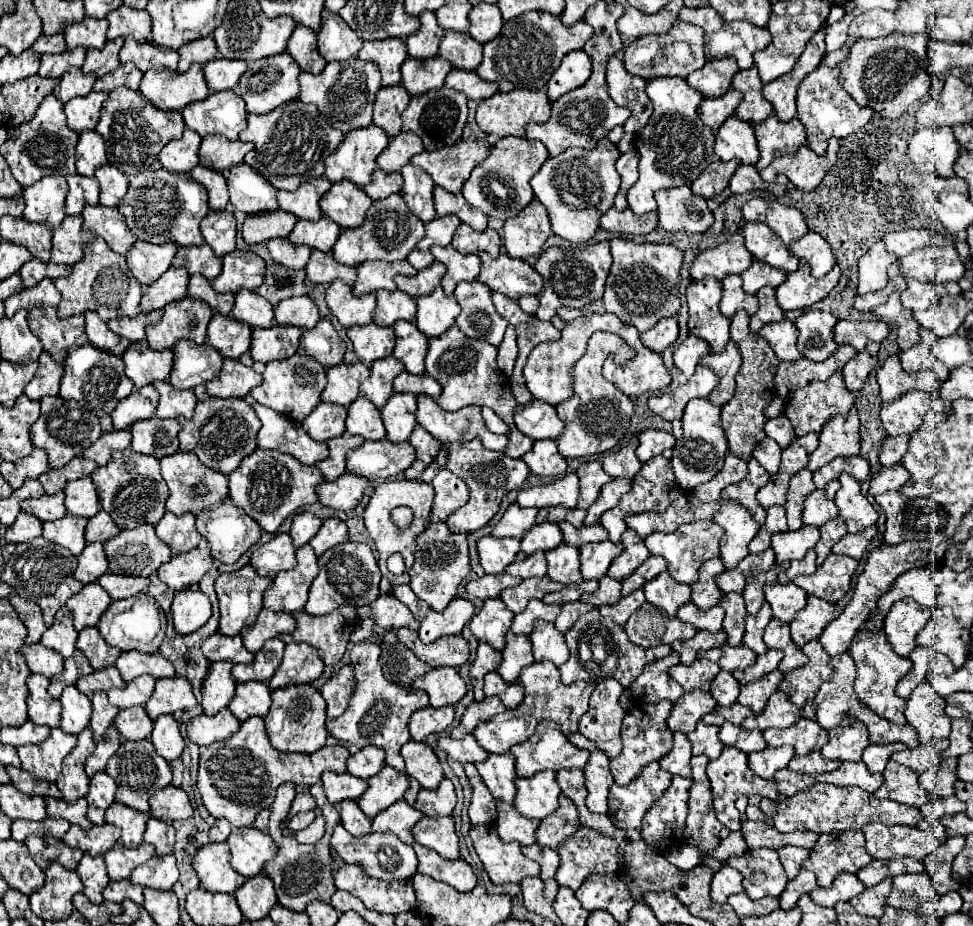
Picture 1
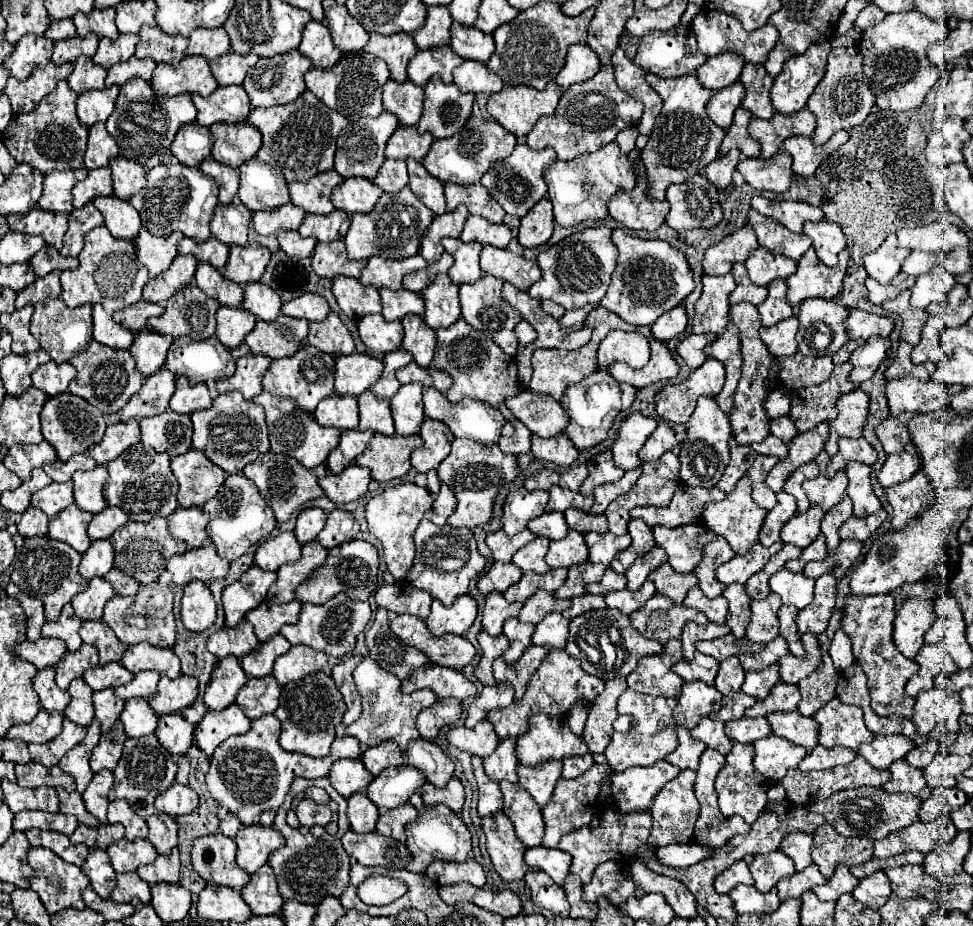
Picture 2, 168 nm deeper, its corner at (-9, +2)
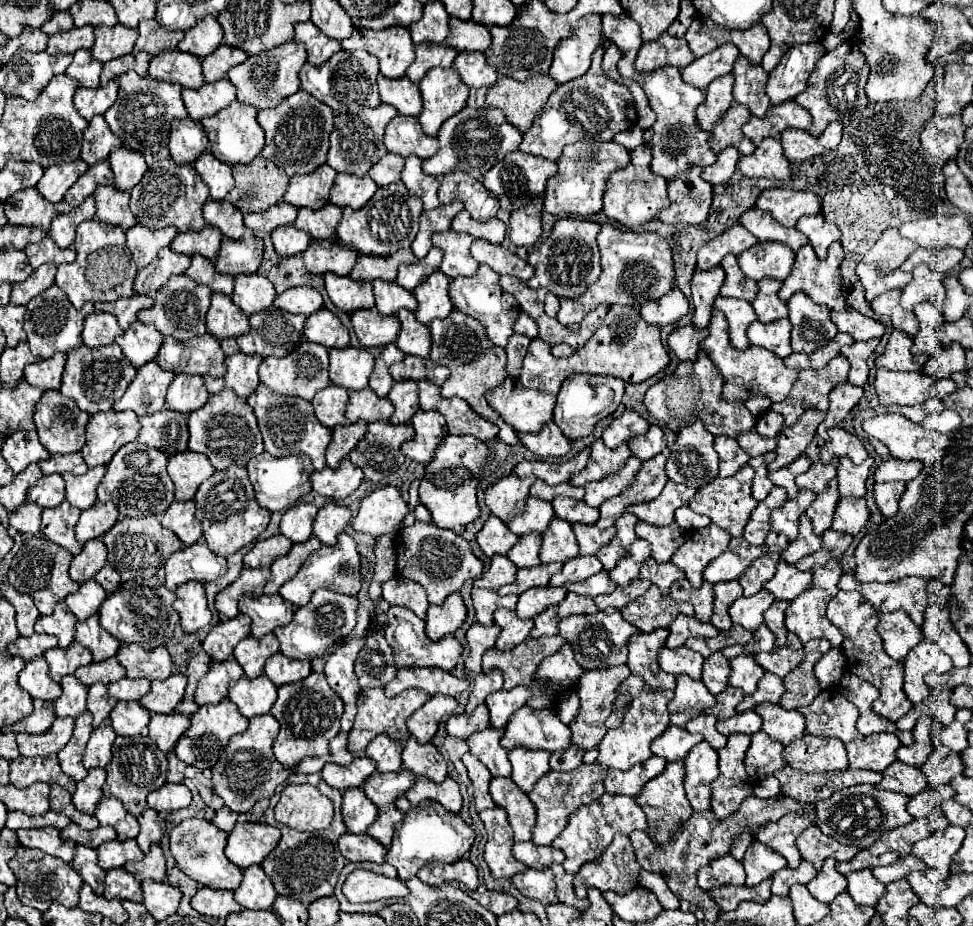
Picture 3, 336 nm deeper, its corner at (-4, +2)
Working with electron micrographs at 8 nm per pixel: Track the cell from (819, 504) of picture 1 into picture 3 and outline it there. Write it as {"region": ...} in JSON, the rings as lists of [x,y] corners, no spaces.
{"region":[[[832,459],[828,465],[814,463],[806,473],[796,477],[796,485],[800,489],[810,489],[814,493],[822,493],[822,489],[826,489],[826,483],[836,479],[836,471],[838,471],[838,459]]]}

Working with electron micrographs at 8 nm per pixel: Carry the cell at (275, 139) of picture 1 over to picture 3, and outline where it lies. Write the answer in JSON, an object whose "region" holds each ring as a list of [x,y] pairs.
{"region":[[[304,89],[286,97],[278,107],[258,111],[258,123],[266,131],[262,157],[274,161],[288,177],[312,173],[318,165],[326,163],[328,135],[334,129],[334,111],[316,97],[310,97]]]}

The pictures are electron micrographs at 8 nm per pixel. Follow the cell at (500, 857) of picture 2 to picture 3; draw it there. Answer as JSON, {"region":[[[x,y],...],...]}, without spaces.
{"region":[[[502,807],[486,809],[480,813],[480,819],[486,827],[486,849],[484,849],[484,859],[492,871],[492,877],[502,879],[502,877],[512,877],[514,873],[522,873],[526,865],[514,859],[512,855],[512,829],[506,817],[506,811]]]}

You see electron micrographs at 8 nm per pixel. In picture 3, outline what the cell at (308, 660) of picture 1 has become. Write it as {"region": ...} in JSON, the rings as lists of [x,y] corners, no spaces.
{"region":[[[282,653],[272,655],[266,665],[264,665],[264,675],[276,685],[286,685],[298,679],[304,679],[312,673],[310,669],[310,661],[298,661],[298,659],[288,659]]]}

